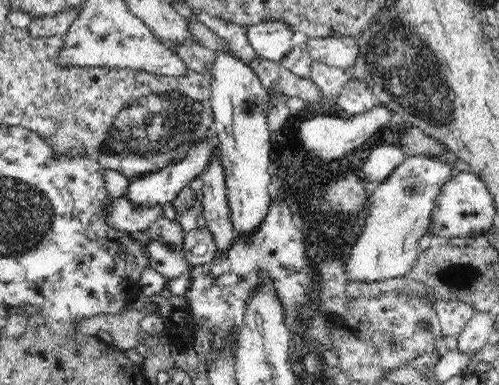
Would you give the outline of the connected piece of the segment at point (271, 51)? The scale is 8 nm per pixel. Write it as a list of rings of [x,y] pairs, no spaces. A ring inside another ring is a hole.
[[[260,21],[248,27],[247,36],[262,57],[277,62],[293,49],[294,32],[284,21]]]

